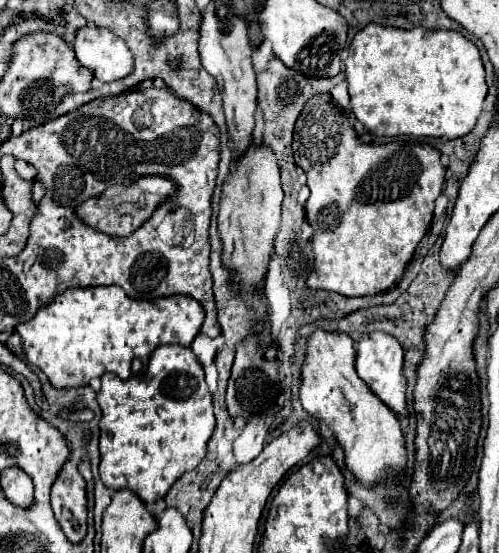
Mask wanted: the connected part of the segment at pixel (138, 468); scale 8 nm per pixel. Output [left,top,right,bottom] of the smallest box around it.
[98,345,214,503]

